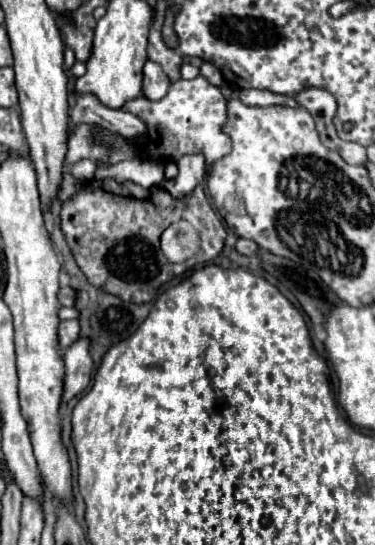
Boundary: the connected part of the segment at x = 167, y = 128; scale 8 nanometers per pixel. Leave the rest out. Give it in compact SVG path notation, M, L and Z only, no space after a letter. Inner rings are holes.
M203 76L195 80L177 80L171 84L165 98L153 102L145 96L137 96L121 106L121 110L135 114L145 122L145 132L133 144L139 154L147 160L169 160L177 162L187 154L203 154L205 170L211 172L213 162L231 152L231 140L223 134L221 126L227 118L227 100L217 86L213 86Z

